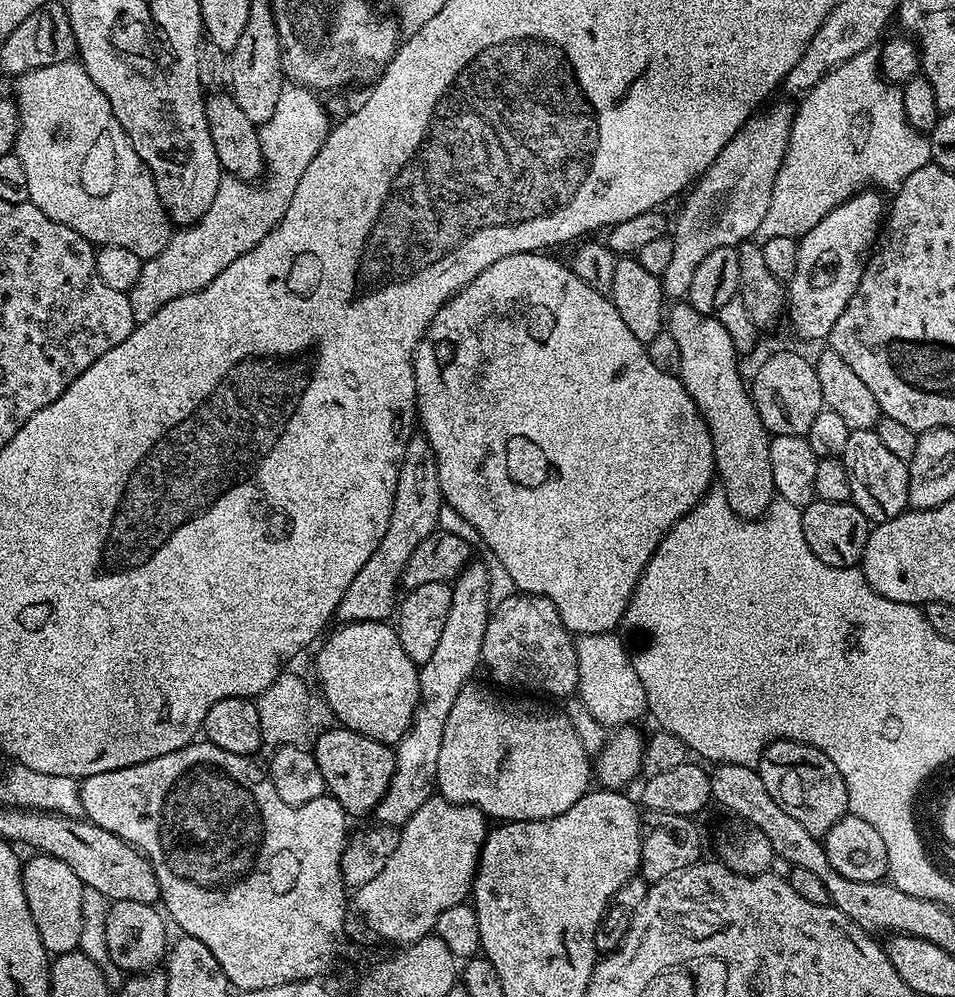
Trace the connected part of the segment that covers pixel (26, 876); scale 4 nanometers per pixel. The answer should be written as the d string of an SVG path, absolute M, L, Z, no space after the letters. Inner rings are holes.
M32 854L29 860L25 859L20 873L22 890L26 894L26 906L30 906L30 918L34 918L34 926L38 926L38 938L42 938L42 946L53 957L77 951L82 938L82 890L84 889L84 883L78 878L78 874L74 874L74 870L66 866L66 862L43 854Z

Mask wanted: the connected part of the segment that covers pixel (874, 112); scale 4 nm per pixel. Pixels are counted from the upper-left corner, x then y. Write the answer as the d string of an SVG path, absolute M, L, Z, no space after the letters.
M875 47L862 50L862 54L854 54L854 58L842 62L833 72L827 72L809 92L803 93L801 100L804 101L801 102L800 108L798 104L792 117L792 129L790 130L786 158L778 170L778 178L774 178L774 190L770 194L770 206L766 206L766 218L762 218L762 223L758 226L754 237L755 243L761 246L770 242L770 238L799 238L806 235L810 230L814 230L814 226L818 226L818 222L822 222L822 218L826 218L826 214L830 214L830 210L834 210L842 202L849 200L865 186L880 186L876 184L898 186L903 180L910 178L910 174L914 174L914 170L922 170L922 166L929 164L932 159L927 135L910 126L910 122L906 118L906 110L902 110L900 88L885 80L884 73L880 71L880 58Z

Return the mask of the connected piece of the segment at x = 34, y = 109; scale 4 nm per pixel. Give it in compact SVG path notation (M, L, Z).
M65 62L42 66L38 70L30 70L15 77L14 84L16 84L14 103L20 114L20 129L16 132L14 155L18 158L18 162L22 162L22 167L26 170L29 201L34 206L38 206L38 210L42 210L42 214L46 214L46 218L54 218L54 222L62 222L62 226L70 226L70 230L82 234L82 238L86 238L94 246L102 244L122 246L126 250L131 250L133 254L138 254L143 261L162 254L170 235L170 221L168 215L164 213L162 202L158 198L158 190L154 186L148 165L142 162L142 158L138 158L130 138L122 130L118 118L114 118L106 94L102 94L102 90L98 90L98 86L94 86L94 82L86 74L83 64Z

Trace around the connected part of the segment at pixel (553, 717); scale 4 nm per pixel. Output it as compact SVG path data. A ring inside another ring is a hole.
M476 683L465 684L450 710L450 718L446 718L446 730L442 730L436 775L439 795L455 804L474 806L496 822L545 820L566 814L578 798L588 793L594 780L590 753L582 750L585 737L576 733L570 717L552 708L543 708L532 700L511 700Z

